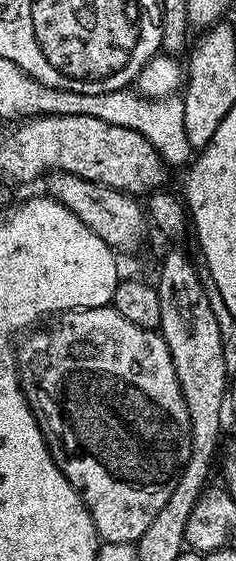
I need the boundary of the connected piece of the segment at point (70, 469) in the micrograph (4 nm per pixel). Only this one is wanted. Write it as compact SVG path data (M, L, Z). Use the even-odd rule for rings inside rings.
M103 305L97 309L69 309L66 313L55 314L47 323L33 328L24 339L25 341L21 345L19 342L18 345L20 390L24 392L24 398L28 400L30 411L42 431L44 442L54 463L60 468L62 475L66 475L68 482L80 492L80 498L84 500L85 507L94 519L96 536L101 542L109 541L130 545L139 541L146 527L154 523L154 515L158 515L158 511L166 507L166 499L170 499L174 487L178 487L178 479L190 459L190 447L192 446L192 428L186 399L182 395L182 387L174 371L172 356L163 337L155 329L137 327L134 323L130 323L130 319L118 315L116 309Z

